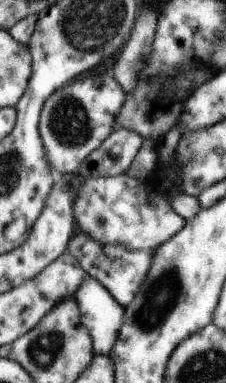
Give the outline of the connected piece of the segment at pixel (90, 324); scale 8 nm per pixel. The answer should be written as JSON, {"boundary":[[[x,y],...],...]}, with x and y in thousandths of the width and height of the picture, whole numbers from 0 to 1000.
{"boundary":[[[389,718],[372,723],[354,755],[336,760],[332,778],[350,794],[350,809],[363,815],[367,851],[403,869],[403,883],[416,888],[420,922],[487,930],[544,854],[558,807],[434,731]]]}

